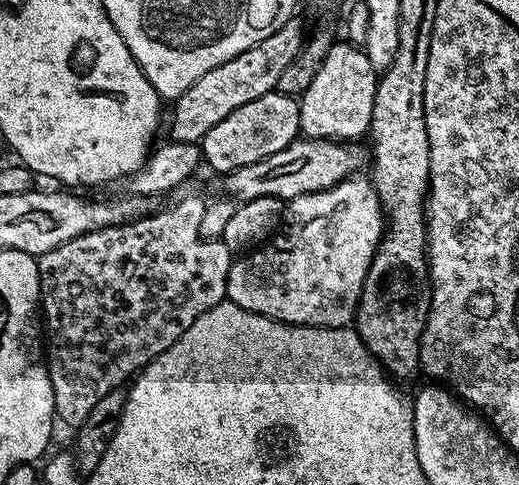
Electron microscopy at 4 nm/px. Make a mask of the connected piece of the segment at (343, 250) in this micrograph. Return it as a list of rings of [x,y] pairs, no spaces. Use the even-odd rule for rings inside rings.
[[[368,177],[343,179],[325,191],[289,199],[282,226],[271,240],[251,253],[241,254],[233,262],[228,274],[227,302],[280,323],[295,323],[297,327],[347,327],[355,320],[366,273],[385,230],[380,195]]]

